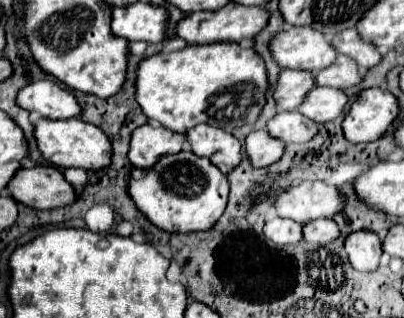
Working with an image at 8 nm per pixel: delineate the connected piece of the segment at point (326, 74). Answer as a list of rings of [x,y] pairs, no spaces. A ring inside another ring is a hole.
[[[338,55],[332,65],[328,65],[326,69],[314,75],[314,83],[318,87],[328,85],[334,89],[348,89],[356,85],[360,79],[362,79],[362,73],[358,71],[356,63],[352,63],[352,59],[348,59],[346,55]]]

